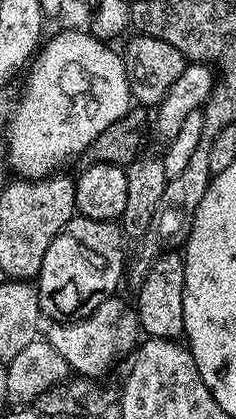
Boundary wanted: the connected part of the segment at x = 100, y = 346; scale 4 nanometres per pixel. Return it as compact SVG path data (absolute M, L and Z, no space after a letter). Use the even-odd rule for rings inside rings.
M120 296L107 298L90 316L71 322L57 321L49 326L52 327L48 334L46 330L46 340L54 348L54 352L58 352L58 356L66 360L69 371L93 380L106 373L119 358L127 359L142 341L136 307L129 303L127 306Z

